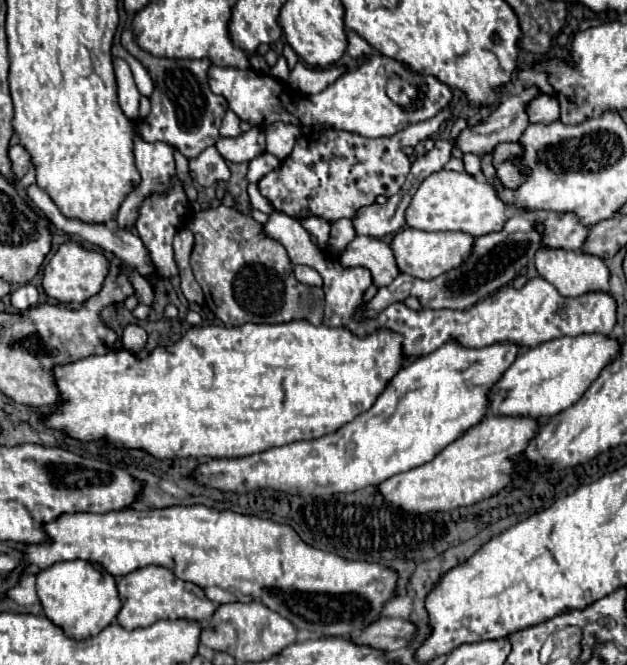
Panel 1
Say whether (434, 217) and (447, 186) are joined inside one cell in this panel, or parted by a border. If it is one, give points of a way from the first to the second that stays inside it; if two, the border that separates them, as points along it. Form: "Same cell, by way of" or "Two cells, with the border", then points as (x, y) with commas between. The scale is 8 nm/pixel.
Same cell, by way of (442, 220), (453, 203)

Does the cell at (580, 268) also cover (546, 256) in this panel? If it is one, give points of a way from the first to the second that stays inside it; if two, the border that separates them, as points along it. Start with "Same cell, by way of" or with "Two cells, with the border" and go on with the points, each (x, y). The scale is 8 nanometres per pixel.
Same cell, by way of (581, 273)

